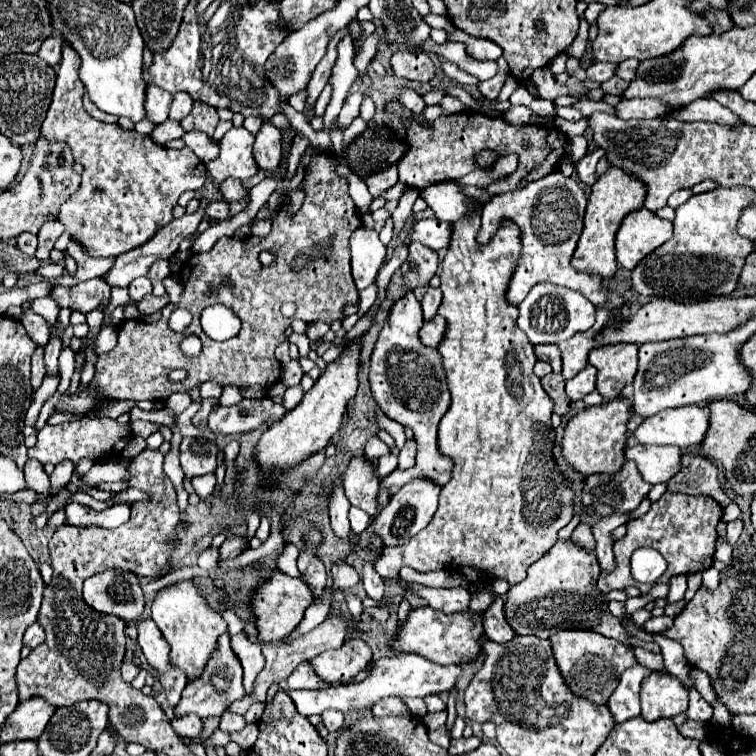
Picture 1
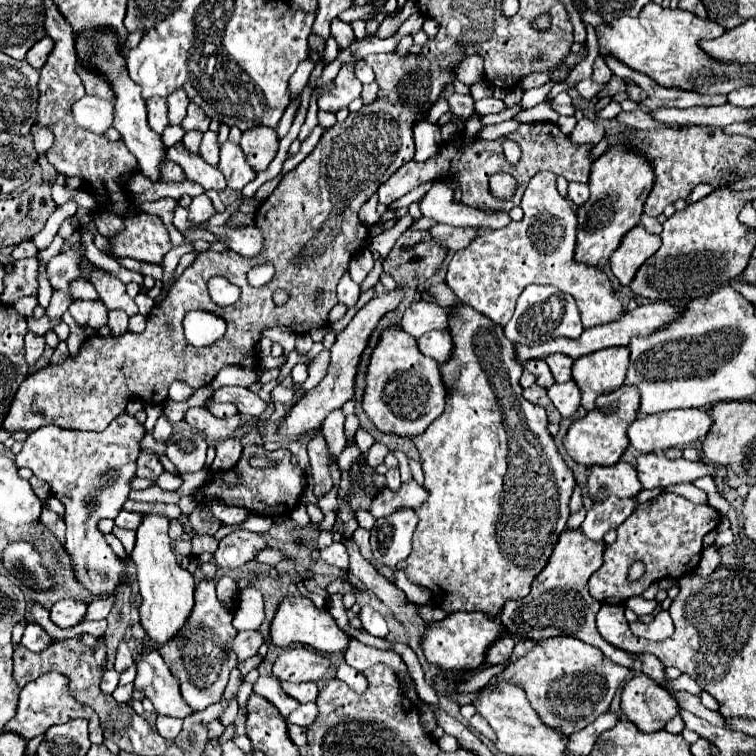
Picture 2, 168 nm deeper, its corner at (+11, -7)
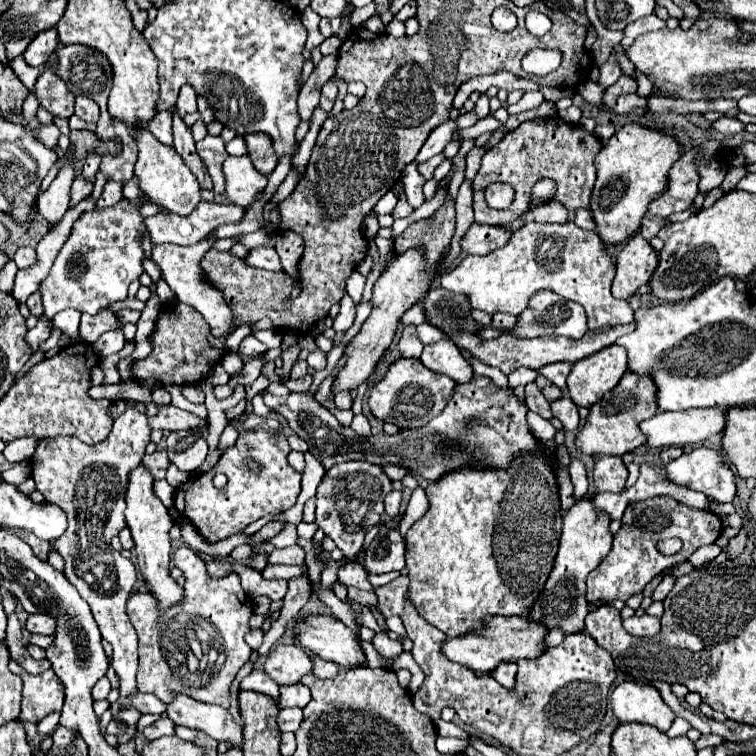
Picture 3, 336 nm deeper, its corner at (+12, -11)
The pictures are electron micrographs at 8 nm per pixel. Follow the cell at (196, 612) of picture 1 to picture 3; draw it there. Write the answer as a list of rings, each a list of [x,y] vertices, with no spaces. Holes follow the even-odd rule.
[[[140,462],[130,474],[128,474],[128,488],[126,488],[126,522],[134,538],[134,550],[136,550],[136,562],[138,568],[150,586],[150,592],[160,602],[160,610],[170,608],[172,604],[180,602],[180,596],[184,596],[184,588],[180,588],[168,572],[170,566],[170,528],[174,526],[166,506],[154,496],[152,490],[152,474],[146,470],[146,466]]]

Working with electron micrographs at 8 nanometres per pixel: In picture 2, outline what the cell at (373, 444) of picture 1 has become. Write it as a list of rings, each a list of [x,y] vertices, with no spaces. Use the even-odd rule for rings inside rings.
[[[359,428],[359,430],[357,430],[357,436],[355,436],[355,442],[357,442],[359,450],[365,454],[365,452],[373,446],[373,442],[375,442],[375,440],[373,440],[373,436],[371,436],[369,432],[365,432],[365,430],[361,430],[361,428]]]

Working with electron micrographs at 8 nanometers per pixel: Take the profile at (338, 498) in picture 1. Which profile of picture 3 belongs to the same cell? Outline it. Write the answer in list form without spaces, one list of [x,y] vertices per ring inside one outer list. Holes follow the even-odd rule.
[[[346,564],[340,568],[338,572],[338,580],[344,586],[354,586],[360,590],[372,590],[372,584],[368,582],[368,576],[364,572],[364,568],[360,568],[360,564]]]

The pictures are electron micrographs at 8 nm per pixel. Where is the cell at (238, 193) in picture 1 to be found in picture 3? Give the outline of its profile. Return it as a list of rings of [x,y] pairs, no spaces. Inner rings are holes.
[[[172,108],[172,132],[174,132],[174,150],[182,156],[184,164],[196,176],[196,180],[200,182],[200,186],[206,188],[206,190],[212,190],[212,180],[208,176],[208,170],[204,168],[204,162],[200,160],[200,156],[196,156],[192,132],[184,124],[184,120],[176,114],[176,108]]]

